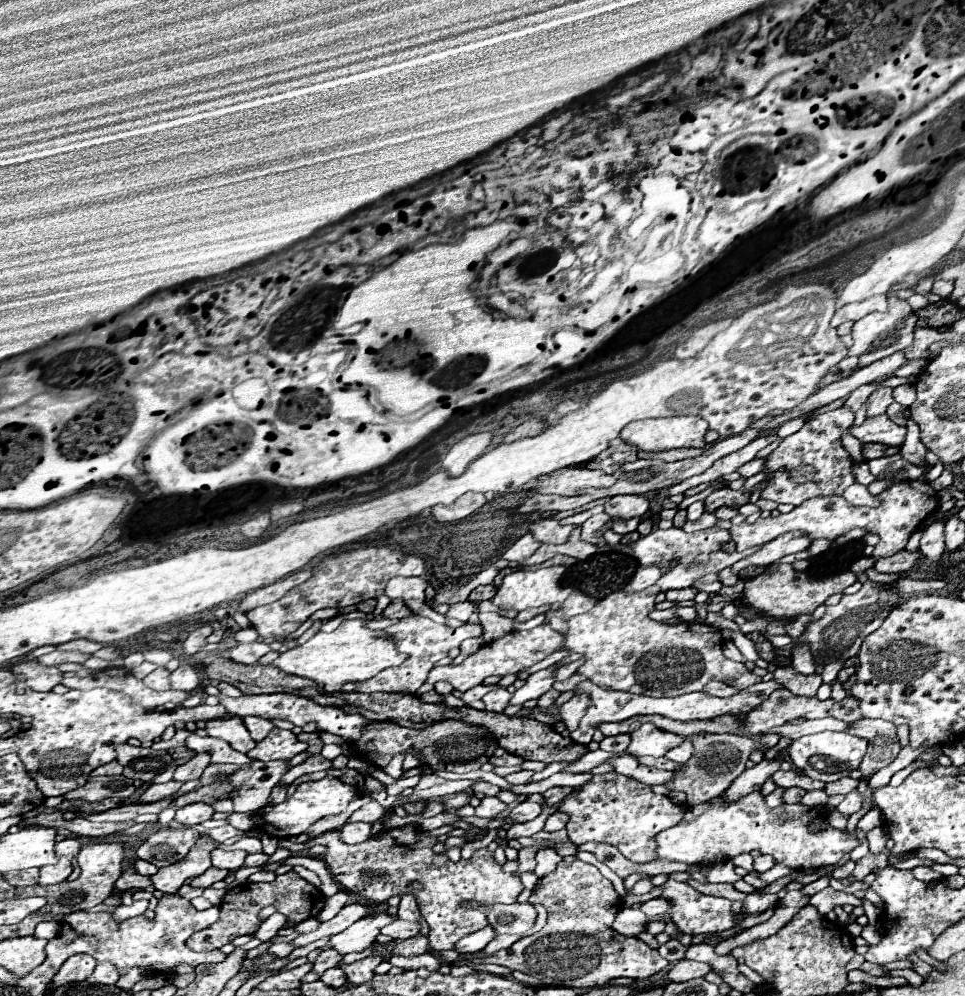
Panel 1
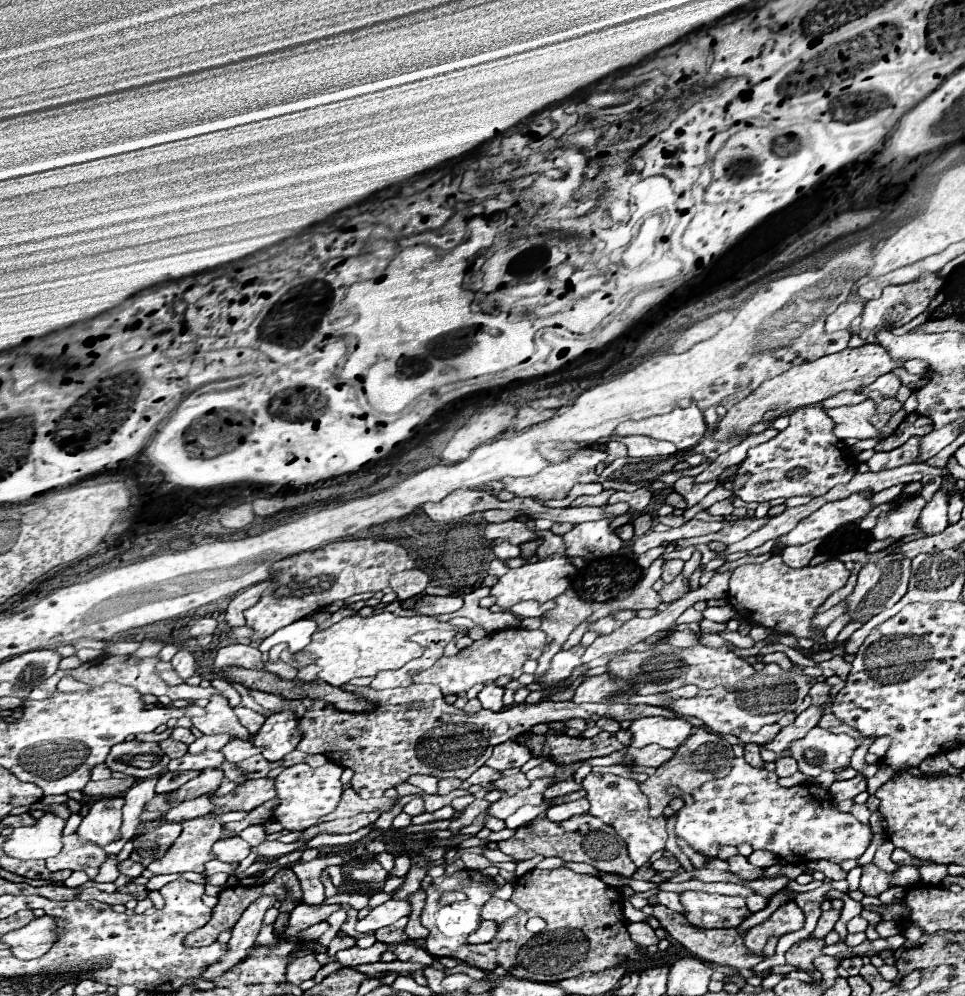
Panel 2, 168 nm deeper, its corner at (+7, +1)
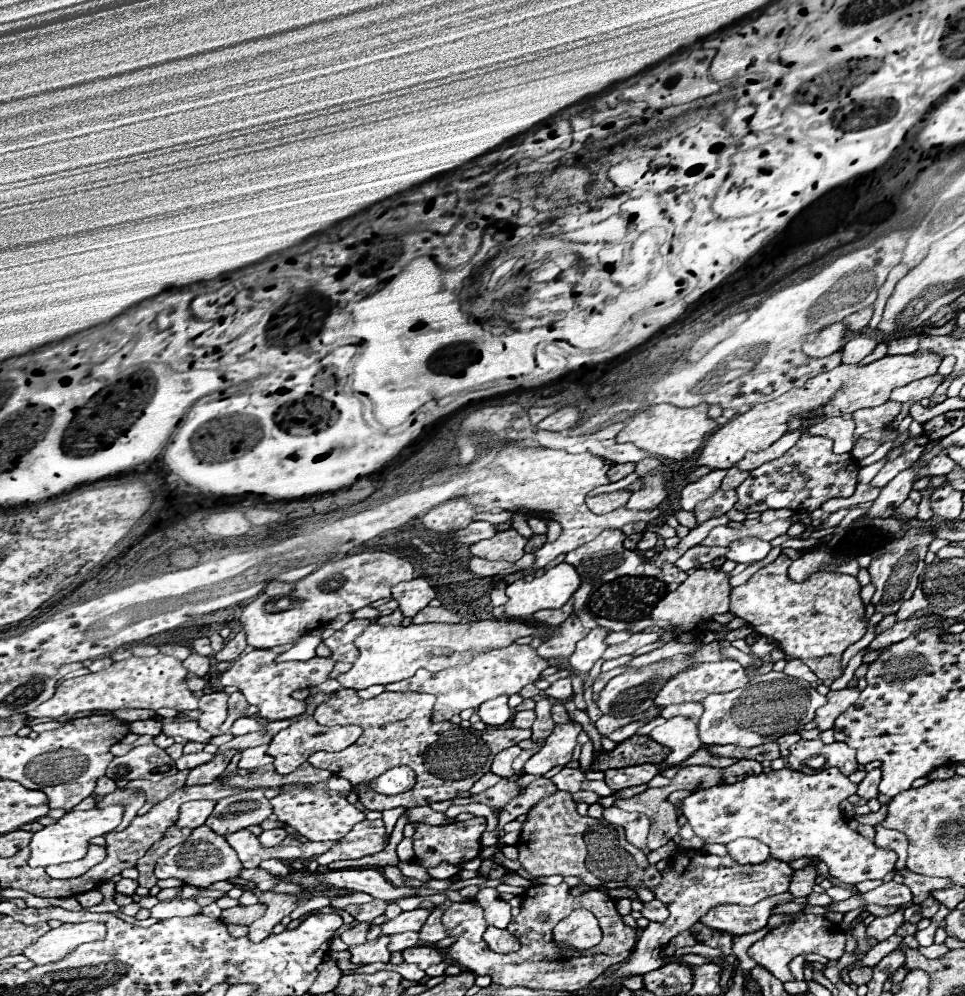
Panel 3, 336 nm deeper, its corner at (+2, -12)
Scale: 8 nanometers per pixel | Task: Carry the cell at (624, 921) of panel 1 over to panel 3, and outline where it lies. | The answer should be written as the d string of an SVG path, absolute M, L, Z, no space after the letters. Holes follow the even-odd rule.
M683 930L683 932L677 934L675 938L671 938L671 942L664 947L663 956L670 958L681 946L693 946L693 944L697 944L697 942L699 942L699 940L697 940L697 936L695 936L693 930Z

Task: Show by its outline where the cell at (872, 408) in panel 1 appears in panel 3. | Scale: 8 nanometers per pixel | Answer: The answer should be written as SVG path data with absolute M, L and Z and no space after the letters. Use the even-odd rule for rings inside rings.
M941 374L935 376L927 376L923 380L915 380L903 388L895 388L891 392L891 400L895 402L919 402L923 398L931 398L933 392L937 390L937 386L943 382L945 378Z

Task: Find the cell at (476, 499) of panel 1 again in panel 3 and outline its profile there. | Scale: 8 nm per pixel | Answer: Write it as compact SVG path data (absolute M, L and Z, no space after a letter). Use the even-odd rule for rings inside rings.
M455 498L437 508L431 508L427 514L421 516L421 522L433 532L451 532L469 526L475 514L475 508L467 500Z

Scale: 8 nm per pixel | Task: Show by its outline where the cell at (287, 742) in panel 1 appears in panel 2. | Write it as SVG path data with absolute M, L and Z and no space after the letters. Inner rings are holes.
M274 713L266 717L260 731L254 735L252 743L262 749L264 759L280 761L284 755L296 749L300 741L296 713Z

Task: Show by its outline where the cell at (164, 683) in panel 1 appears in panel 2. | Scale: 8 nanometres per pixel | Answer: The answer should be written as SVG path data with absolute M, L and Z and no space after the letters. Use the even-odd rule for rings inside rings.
M158 663L156 665L156 675L164 681L164 683L168 683L168 685L176 685L176 683L182 683L182 679L174 673L174 669L172 669L172 665L170 663Z

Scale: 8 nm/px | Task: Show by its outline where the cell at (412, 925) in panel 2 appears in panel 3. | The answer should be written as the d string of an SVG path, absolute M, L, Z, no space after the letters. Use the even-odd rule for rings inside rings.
M435 908L435 910L431 912L431 916L427 918L425 926L423 926L421 932L419 932L419 940L421 940L423 944L437 944L439 940L447 938L449 932L445 930L445 926L443 926L443 922L441 922L441 916L443 916L443 908Z

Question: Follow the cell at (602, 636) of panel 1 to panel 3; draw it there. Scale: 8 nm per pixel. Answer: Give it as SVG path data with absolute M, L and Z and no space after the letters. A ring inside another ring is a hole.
M709 662L699 664L671 678L667 686L657 694L655 706L669 706L681 702L699 702L713 692L731 692L749 682L739 662Z

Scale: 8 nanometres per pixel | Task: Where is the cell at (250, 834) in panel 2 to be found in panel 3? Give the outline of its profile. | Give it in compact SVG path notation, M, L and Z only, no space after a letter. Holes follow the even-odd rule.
M277 828L277 830L265 830L259 836L259 840L261 840L263 846L277 846L285 836L287 836L287 832L283 828Z

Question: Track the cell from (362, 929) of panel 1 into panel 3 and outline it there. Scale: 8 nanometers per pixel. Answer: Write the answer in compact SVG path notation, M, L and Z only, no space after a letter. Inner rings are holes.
M417 908L417 910L411 910L411 912L403 912L397 918L383 924L383 934L399 934L399 932L407 932L407 930L419 932L429 914L431 914L431 910L427 910L427 908Z

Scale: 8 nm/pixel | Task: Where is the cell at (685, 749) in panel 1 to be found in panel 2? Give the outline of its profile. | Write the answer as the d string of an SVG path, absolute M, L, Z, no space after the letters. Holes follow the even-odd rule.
M650 745L646 749L628 747L628 757L634 761L634 765L644 765L644 767L660 767L666 761L670 761L672 755L674 749L662 749L658 745Z

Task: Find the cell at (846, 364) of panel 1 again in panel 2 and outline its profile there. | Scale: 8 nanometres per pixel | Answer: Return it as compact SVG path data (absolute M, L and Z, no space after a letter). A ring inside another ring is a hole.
M872 343L872 345L862 345L856 349L844 349L840 353L834 355L826 355L822 359L816 359L812 363L804 363L798 367L792 367L790 371L764 381L752 395L748 395L746 399L742 399L740 403L736 403L724 419L720 419L720 425L714 433L714 439L726 439L728 435L734 433L760 433L766 427L770 427L770 423L762 423L762 417L768 409L776 409L776 417L788 411L796 411L800 407L808 407L808 405L816 405L840 391L856 391L858 387L866 387L870 385L874 379L878 379L880 375L890 373L894 367L900 367L902 361L894 361L890 359L890 355L882 349L882 345Z

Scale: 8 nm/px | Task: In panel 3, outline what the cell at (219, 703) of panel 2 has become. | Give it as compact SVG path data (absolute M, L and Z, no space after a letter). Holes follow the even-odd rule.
M211 692L211 694L203 694L199 700L199 710L201 716L197 718L199 726L211 734L219 734L219 726L225 722L227 718L227 698L229 694L225 692Z

